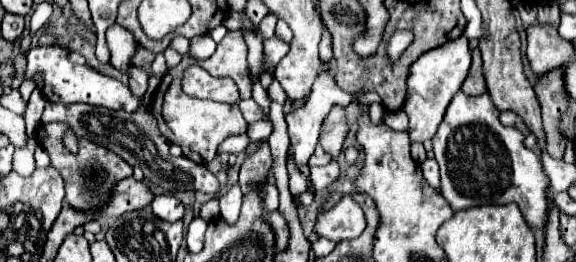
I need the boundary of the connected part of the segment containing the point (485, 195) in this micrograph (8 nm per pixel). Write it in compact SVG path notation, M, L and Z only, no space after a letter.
M458 92L446 110L446 116L432 138L436 162L442 176L442 196L452 210L464 210L486 204L516 202L532 228L544 228L548 212L548 188L540 158L522 142L524 136L516 128L506 128L498 120L498 110L488 94L466 96Z

